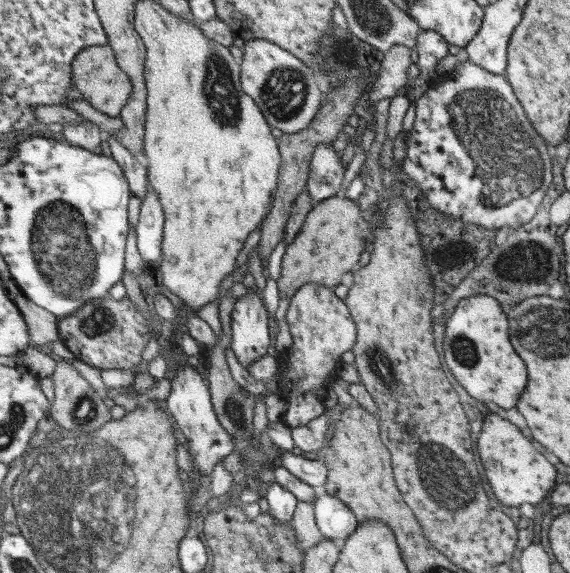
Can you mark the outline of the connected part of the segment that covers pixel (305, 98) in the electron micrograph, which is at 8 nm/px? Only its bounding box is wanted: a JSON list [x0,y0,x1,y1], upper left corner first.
[242,38,325,134]

